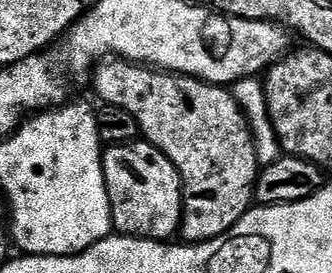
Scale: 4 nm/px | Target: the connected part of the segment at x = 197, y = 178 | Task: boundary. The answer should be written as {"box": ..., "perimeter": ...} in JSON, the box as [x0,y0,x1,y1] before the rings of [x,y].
{"box":[94,61,261,244],"perimeter":[[[103,61],[94,71],[95,91],[108,103],[107,107],[118,109],[129,117],[138,134],[143,134],[140,136],[146,142],[165,153],[179,174],[183,186],[181,235],[187,238],[184,240],[188,244],[208,243],[237,225],[239,218],[253,206],[255,179],[260,173],[261,164],[259,156],[255,154],[255,141],[251,137],[249,124],[234,94],[223,85],[205,83],[202,79],[192,79],[190,75],[176,75],[126,61]]]}

